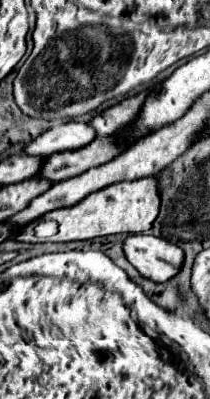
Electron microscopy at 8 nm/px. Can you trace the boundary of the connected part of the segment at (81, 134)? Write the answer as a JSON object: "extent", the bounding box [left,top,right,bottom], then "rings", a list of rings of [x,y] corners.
{"extent":[25,121,95,157],"rings":[[[69,121],[59,127],[53,127],[45,133],[41,133],[37,139],[33,139],[25,147],[25,155],[33,157],[49,157],[53,153],[63,151],[75,151],[87,147],[95,139],[95,131],[87,123]]]}

